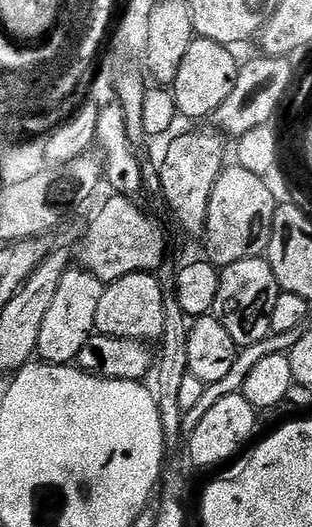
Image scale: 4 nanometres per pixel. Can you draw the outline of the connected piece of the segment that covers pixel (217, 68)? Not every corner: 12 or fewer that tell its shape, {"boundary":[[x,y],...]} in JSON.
{"boundary":[[194,38],[171,85],[176,114],[215,114],[236,85],[224,43]]}

